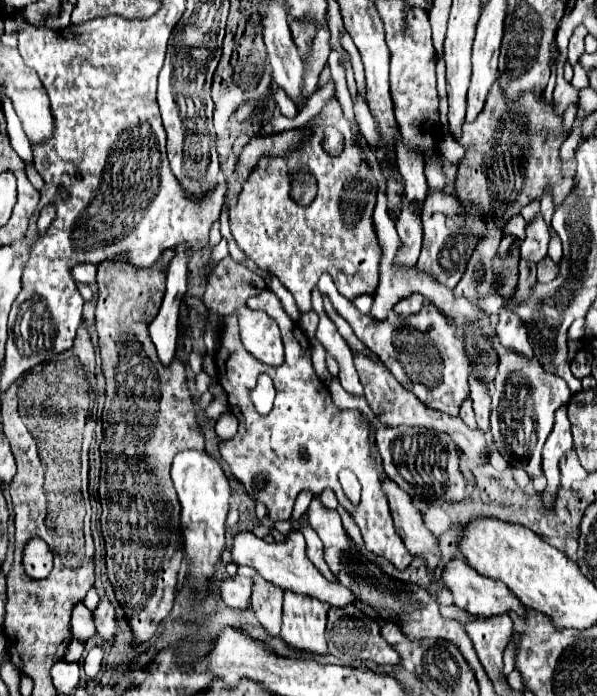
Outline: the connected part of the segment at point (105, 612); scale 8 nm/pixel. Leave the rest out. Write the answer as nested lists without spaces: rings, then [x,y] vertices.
[[[103,598],[99,602],[99,606],[93,610],[93,620],[95,620],[95,626],[97,626],[97,636],[111,644],[113,642],[113,636],[115,636],[115,628],[117,628],[117,622],[115,622],[115,610],[113,606],[109,604],[107,598]]]

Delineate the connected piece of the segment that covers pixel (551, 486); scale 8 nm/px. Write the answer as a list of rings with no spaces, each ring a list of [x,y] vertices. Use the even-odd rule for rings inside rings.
[[[561,406],[555,412],[555,426],[551,436],[545,442],[543,448],[543,472],[547,478],[547,490],[543,494],[543,506],[547,510],[553,510],[555,498],[559,492],[559,462],[567,456],[567,452],[573,448],[571,438],[571,422],[567,418],[565,406]]]

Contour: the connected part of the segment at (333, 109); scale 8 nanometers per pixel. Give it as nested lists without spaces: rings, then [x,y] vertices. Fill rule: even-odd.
[[[335,96],[329,98],[323,110],[313,120],[309,120],[301,130],[305,130],[309,136],[307,142],[297,150],[299,156],[295,156],[295,150],[291,150],[287,152],[287,156],[261,156],[257,160],[257,166],[251,170],[249,178],[241,188],[237,206],[229,208],[229,224],[233,238],[237,240],[237,246],[245,252],[245,256],[251,258],[261,270],[267,270],[273,276],[277,276],[279,282],[293,294],[299,312],[305,314],[311,310],[311,292],[317,286],[317,280],[323,272],[329,272],[333,276],[337,290],[349,300],[361,294],[373,294],[379,284],[381,246],[373,224],[373,210],[375,210],[379,186],[375,180],[371,180],[371,168],[363,152],[359,130],[353,128],[351,122],[343,116],[337,98]],[[325,140],[345,140],[341,154],[337,156],[327,154],[327,150],[323,148]],[[305,164],[317,176],[317,184],[319,184],[319,192],[313,204],[307,208],[297,206],[289,198],[289,190],[291,190],[289,170]]]

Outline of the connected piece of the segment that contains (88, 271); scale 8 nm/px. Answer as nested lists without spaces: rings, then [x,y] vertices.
[[[81,264],[81,266],[73,268],[73,278],[77,282],[83,282],[83,284],[95,282],[95,274],[97,274],[97,266],[95,264]]]

